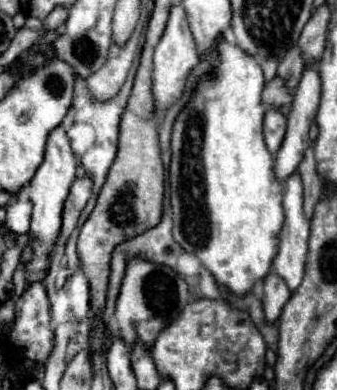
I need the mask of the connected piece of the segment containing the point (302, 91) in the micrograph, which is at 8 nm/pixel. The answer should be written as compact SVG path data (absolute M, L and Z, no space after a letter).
M317 64L305 66L305 70L301 74L301 80L299 80L299 84L295 88L293 106L291 106L291 112L289 112L289 118L287 118L285 140L283 140L281 148L279 148L279 152L275 154L275 174L277 174L279 180L285 180L287 176L291 176L297 170L299 162L303 160L303 152L311 142L309 128L311 128L311 122L313 122L317 106L319 106L319 96L321 96L321 78L319 78L319 72L317 72Z

